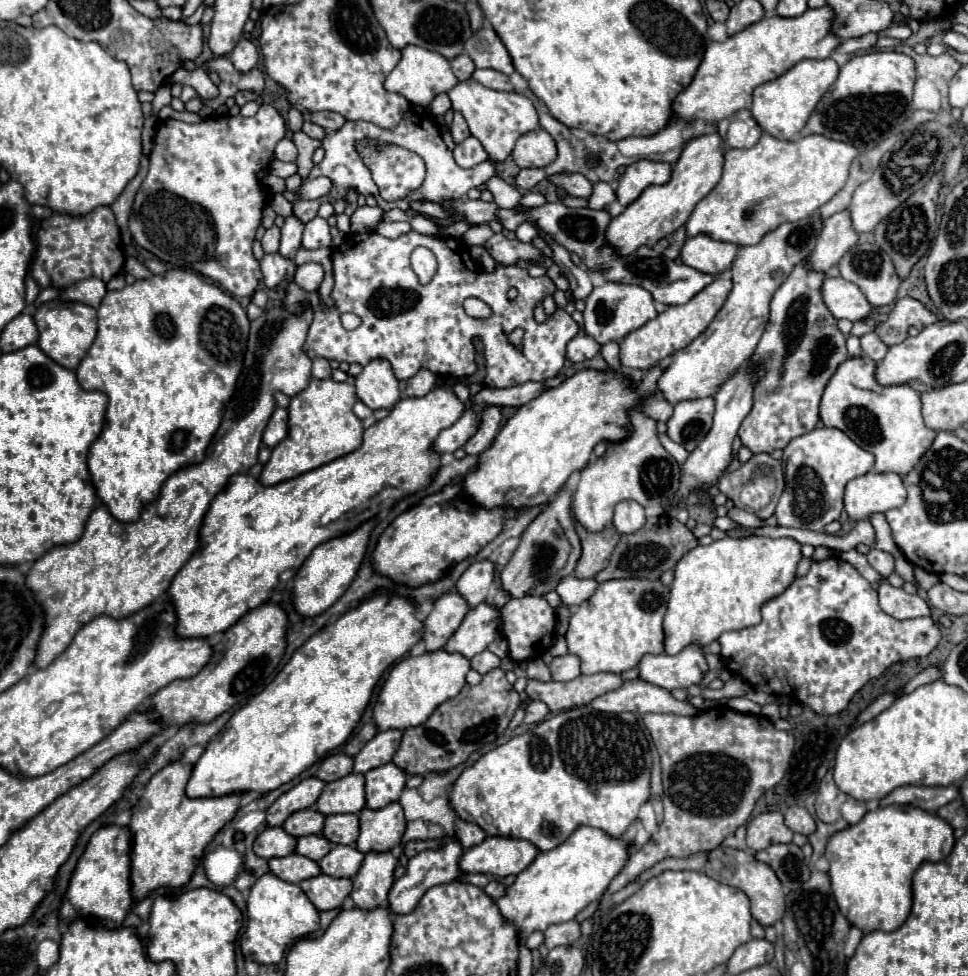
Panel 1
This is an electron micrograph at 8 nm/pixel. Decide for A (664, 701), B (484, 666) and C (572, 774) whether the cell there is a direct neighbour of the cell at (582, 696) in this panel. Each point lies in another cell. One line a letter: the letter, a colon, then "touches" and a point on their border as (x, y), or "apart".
A: touches (607, 692)
B: apart
C: touches (572, 707)

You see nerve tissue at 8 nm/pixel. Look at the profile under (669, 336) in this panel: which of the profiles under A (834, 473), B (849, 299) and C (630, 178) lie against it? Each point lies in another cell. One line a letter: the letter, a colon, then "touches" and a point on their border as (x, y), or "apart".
A: apart
B: apart
C: apart

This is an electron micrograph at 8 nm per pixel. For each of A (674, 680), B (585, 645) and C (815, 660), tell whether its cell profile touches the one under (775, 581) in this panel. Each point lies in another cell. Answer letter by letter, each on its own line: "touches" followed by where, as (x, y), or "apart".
A: touches (685, 646)
B: touches (663, 618)
C: touches (760, 611)

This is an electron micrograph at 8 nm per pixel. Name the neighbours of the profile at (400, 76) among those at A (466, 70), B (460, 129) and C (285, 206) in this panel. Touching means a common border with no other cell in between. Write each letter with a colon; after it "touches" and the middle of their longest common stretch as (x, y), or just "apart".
A: touches (453, 72)
B: apart
C: apart

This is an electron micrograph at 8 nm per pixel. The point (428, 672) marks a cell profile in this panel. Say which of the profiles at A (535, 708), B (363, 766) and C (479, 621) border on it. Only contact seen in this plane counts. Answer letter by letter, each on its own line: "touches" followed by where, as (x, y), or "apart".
A: apart
B: touches (391, 728)
C: touches (457, 651)

